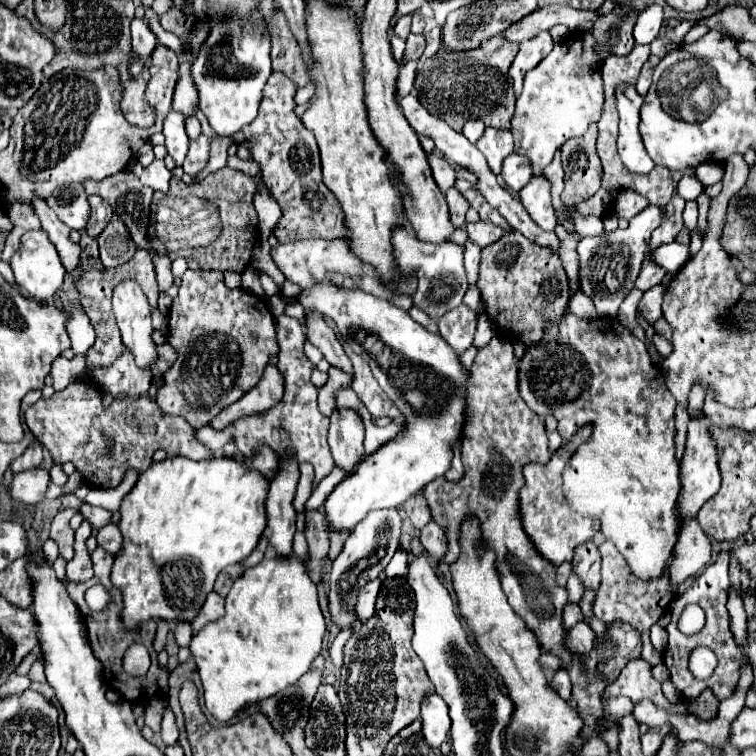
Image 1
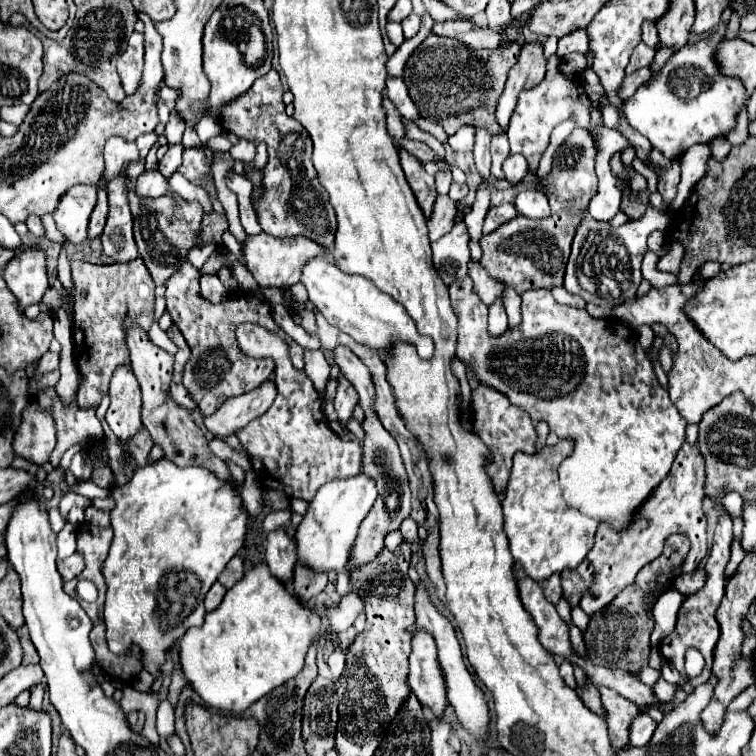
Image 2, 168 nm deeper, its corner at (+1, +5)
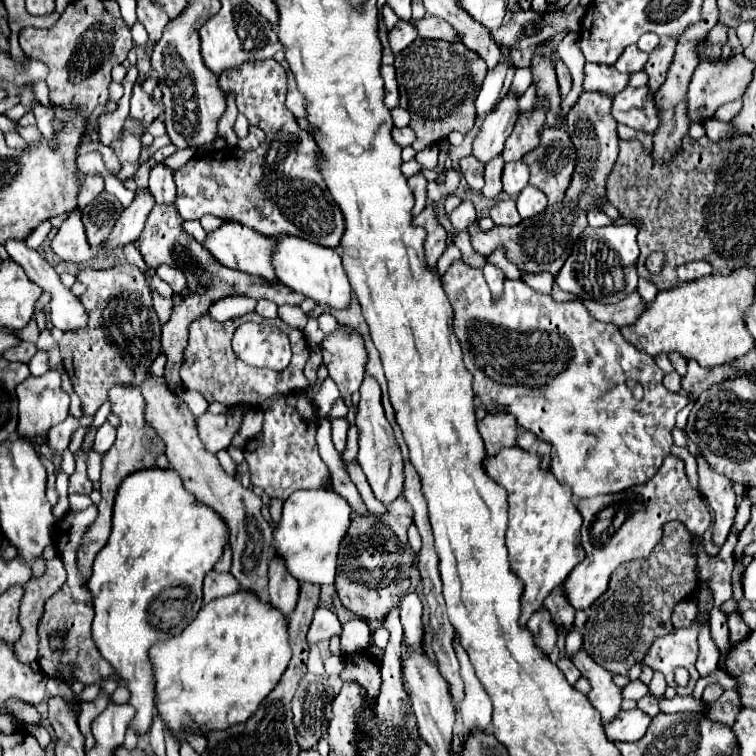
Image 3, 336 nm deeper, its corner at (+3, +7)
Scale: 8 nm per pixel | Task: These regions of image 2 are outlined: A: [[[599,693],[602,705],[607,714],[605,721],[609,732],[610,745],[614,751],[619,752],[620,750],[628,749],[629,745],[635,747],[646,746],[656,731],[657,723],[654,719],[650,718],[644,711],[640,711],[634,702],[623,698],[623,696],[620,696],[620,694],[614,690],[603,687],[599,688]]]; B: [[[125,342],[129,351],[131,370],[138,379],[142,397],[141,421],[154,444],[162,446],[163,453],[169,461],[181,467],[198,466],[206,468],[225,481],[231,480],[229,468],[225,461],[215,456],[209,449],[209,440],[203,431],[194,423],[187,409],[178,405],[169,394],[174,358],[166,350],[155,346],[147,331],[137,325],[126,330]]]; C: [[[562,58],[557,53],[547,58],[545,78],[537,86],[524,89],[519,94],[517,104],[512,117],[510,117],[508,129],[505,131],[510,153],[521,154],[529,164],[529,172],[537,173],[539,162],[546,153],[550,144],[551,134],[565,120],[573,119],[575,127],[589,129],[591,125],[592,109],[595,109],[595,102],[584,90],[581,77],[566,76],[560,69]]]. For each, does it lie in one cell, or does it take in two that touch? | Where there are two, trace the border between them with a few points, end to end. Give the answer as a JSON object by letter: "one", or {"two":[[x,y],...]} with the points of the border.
{"A":{"two":[[641,711],[630,722],[629,744]]},"B":"one","C":"one"}

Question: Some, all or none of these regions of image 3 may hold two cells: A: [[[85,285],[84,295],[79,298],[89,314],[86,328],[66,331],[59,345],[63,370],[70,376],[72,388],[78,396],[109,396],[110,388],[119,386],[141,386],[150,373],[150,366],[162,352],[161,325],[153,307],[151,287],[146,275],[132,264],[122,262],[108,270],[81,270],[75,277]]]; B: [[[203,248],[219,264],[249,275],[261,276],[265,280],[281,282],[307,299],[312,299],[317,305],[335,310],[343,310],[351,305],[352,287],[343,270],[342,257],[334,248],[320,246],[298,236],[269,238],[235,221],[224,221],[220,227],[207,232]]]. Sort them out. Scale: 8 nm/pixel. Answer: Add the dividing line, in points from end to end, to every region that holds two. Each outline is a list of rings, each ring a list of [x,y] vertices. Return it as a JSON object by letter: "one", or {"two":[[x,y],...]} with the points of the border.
{"A":"one","B":{"two":[[277,238],[270,252],[270,262],[274,268],[277,280]]}}

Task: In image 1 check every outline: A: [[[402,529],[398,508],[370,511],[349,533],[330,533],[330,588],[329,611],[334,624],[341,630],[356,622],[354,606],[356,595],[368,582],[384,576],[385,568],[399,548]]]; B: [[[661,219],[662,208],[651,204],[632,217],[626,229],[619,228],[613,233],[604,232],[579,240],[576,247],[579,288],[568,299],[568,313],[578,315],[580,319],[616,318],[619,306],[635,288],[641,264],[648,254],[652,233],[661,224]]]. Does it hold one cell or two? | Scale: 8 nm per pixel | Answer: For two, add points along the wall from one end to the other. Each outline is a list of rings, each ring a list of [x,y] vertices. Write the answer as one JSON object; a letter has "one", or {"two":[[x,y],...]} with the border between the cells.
{"A":{"two":[[348,533],[342,547],[331,563]]},"B":{"two":[[578,291],[580,290],[591,300],[598,316]]}}

